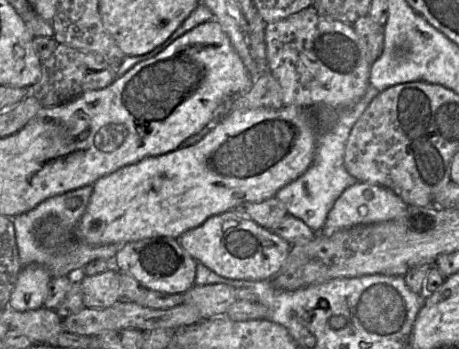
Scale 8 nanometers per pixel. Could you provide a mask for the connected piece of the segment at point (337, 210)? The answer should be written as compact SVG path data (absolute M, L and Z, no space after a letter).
M363 182L348 187L336 200L320 230L324 236L359 224L372 224L398 218L406 213L408 204L391 189Z

